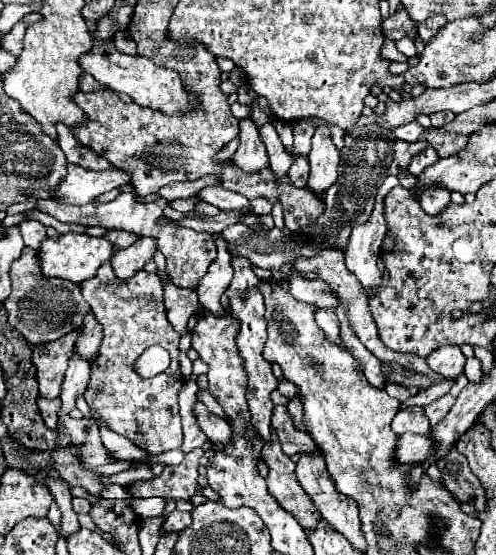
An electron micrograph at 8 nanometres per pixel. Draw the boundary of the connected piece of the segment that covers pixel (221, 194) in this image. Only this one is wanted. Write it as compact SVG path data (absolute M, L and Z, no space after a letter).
M204 187L204 189L198 193L198 197L200 197L202 201L206 201L206 203L216 205L216 207L222 209L222 211L252 209L252 205L250 205L248 199L244 199L244 197L238 195L238 193L228 191L228 189L224 189L224 187Z

